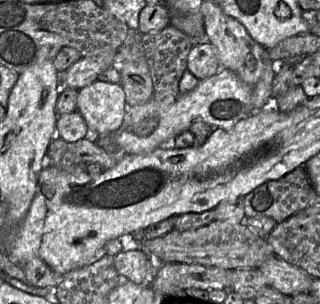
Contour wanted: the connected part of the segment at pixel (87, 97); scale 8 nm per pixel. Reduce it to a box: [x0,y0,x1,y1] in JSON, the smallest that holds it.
[76,80,126,136]

